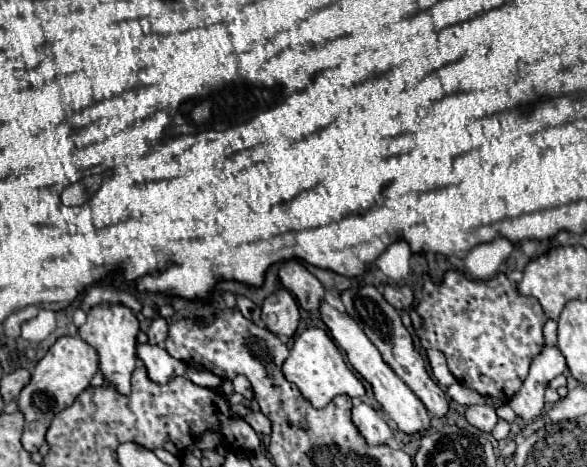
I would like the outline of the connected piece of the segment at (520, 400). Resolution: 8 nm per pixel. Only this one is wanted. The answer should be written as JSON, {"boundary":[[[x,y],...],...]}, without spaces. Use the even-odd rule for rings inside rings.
{"boundary":[[[545,346],[541,354],[531,362],[531,370],[521,386],[521,390],[509,398],[511,410],[523,418],[525,422],[535,420],[545,412],[545,402],[543,402],[543,392],[545,386],[549,384],[551,376],[563,374],[565,372],[565,358],[557,348]]]}

